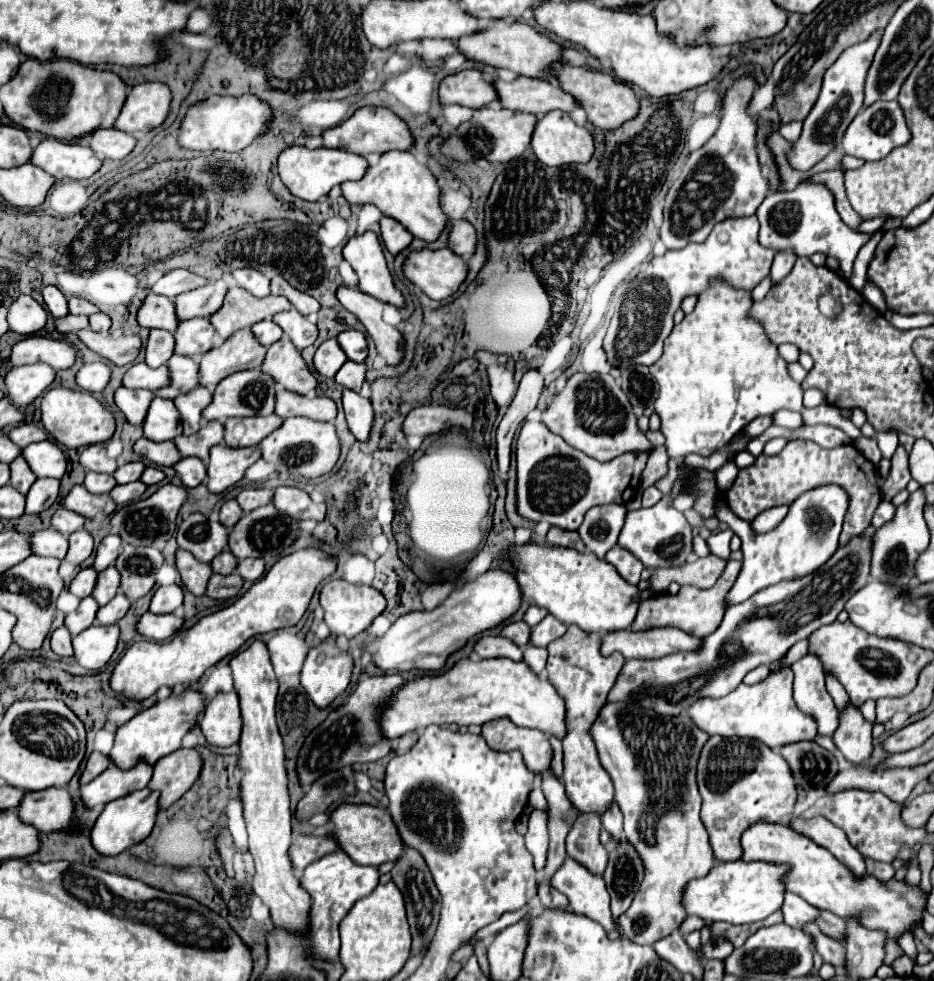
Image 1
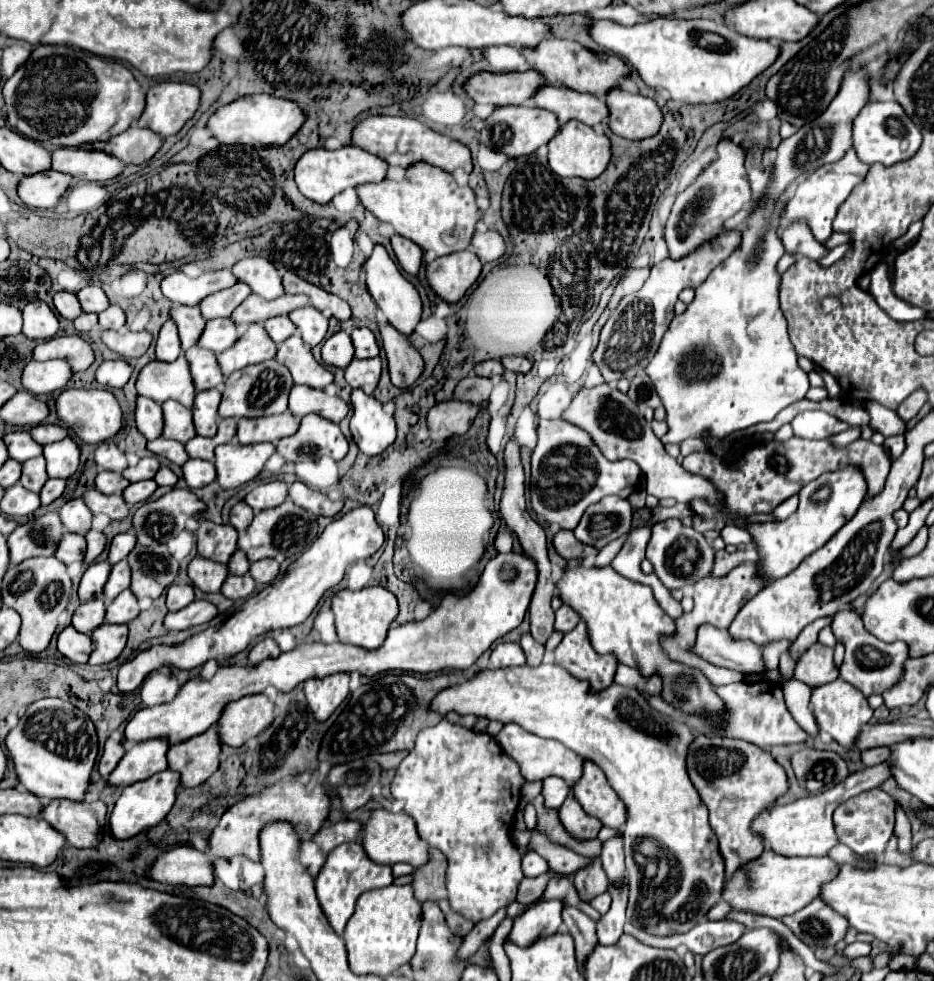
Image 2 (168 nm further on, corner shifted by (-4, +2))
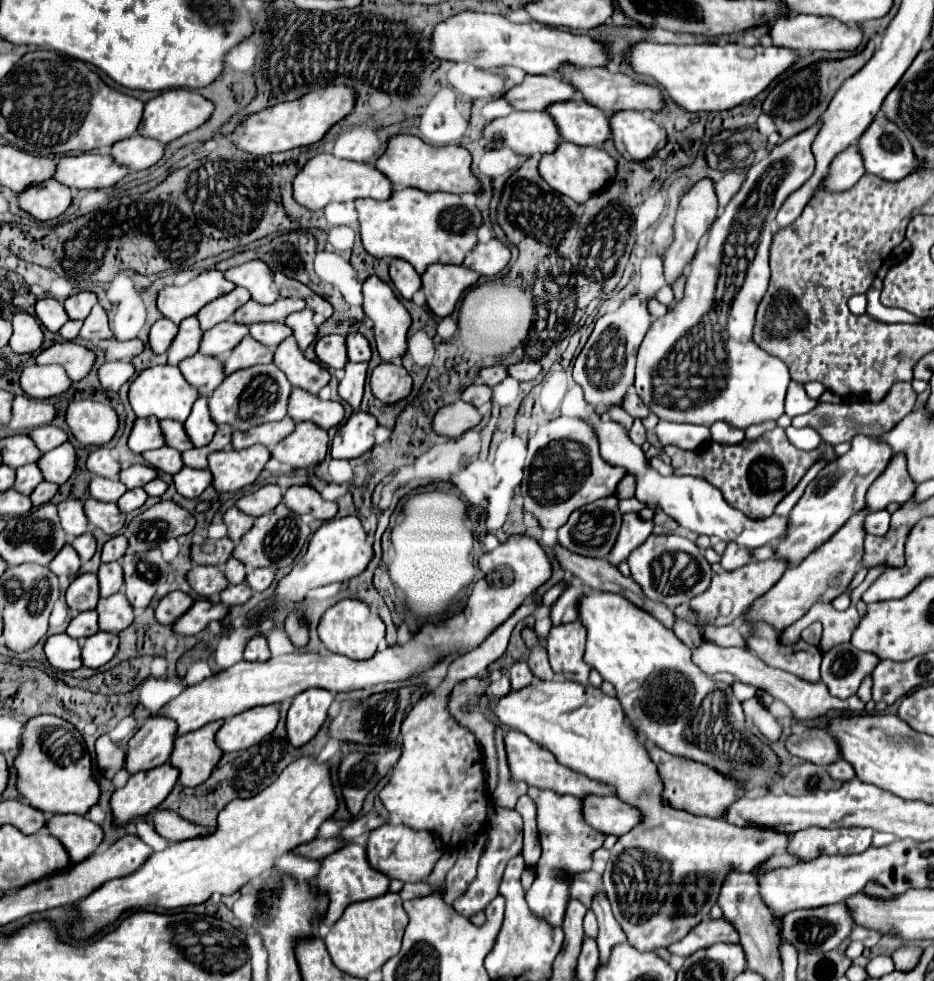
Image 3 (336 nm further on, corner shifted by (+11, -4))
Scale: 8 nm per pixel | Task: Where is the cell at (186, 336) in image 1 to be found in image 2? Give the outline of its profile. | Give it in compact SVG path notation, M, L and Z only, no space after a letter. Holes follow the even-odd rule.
M215 318L205 322L205 328L197 340L197 346L211 350L215 354L221 354L229 346L233 346L237 338L239 338L237 328L229 318Z

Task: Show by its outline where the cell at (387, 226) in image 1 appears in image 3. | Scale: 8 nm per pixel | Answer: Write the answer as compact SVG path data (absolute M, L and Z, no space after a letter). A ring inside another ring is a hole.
M392 260L390 264L390 278L396 286L396 290L406 298L406 300L412 300L412 296L420 290L422 282L420 282L420 276L418 272L404 260Z

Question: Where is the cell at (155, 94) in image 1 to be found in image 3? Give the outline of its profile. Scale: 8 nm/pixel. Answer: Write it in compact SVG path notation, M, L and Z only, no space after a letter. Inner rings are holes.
M180 88L166 90L160 96L156 96L156 98L146 102L144 118L140 122L138 134L154 138L154 140L160 140L162 144L168 144L168 142L172 142L172 140L176 140L176 138L200 128L204 122L210 120L212 112L214 112L214 104L210 100L206 100L204 96L200 96L198 92L180 90Z

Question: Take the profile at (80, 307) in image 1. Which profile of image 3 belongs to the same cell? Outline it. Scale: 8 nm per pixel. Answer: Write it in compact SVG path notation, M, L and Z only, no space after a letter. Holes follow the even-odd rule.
M80 292L80 294L74 294L70 296L66 302L64 302L64 308L66 308L66 314L72 318L72 320L86 320L88 318L88 312L92 310L92 306L96 304L96 294L94 292Z

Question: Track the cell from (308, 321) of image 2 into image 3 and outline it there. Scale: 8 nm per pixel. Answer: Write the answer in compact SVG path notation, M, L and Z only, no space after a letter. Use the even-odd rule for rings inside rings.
M304 308L304 310L296 312L296 314L290 314L290 316L284 320L284 324L288 324L288 326L292 328L294 338L296 338L296 342L298 342L300 350L306 350L306 348L316 340L318 328L316 328L316 324L312 322L312 316L314 316L314 312L312 312L310 308Z

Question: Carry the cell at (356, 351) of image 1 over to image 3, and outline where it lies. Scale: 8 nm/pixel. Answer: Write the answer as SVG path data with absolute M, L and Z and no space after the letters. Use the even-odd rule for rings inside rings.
M352 332L346 336L346 346L348 346L348 360L350 362L368 362L372 356L368 340L358 332Z

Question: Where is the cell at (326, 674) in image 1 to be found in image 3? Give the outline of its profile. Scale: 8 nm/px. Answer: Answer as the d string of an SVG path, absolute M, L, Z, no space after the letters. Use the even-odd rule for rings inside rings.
M318 688L306 690L294 698L286 720L288 740L292 746L300 748L318 734L320 726L326 720L326 712L332 700L334 700L334 694L328 694Z

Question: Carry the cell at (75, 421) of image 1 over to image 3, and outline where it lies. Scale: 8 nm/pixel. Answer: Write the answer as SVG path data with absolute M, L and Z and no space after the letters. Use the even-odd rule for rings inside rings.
M94 400L72 402L66 412L66 424L84 446L108 444L118 430L118 422L118 412L112 406Z

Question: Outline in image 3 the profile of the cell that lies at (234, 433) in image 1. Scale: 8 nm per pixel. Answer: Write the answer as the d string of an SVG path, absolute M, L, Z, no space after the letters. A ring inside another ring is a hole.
M286 416L284 420L280 422L272 422L272 424L260 424L256 428L250 428L246 432L240 432L236 430L234 436L232 436L232 446L236 450L242 450L242 448L250 448L254 444L264 444L266 448L274 448L280 440L284 440L284 436L290 436L296 428L296 422Z

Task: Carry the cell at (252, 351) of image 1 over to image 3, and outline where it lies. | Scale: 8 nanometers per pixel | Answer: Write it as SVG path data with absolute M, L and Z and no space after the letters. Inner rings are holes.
M246 336L236 350L232 350L224 364L226 364L226 374L232 374L236 370L242 370L242 368L250 368L250 366L256 366L256 364L268 364L272 362L272 356L274 352L270 348L266 348L264 344L260 344L258 340L254 340L252 336Z

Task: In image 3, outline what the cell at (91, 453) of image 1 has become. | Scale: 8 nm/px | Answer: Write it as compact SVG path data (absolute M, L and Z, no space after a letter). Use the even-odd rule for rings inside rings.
M106 446L96 448L88 456L86 466L92 476L102 476L102 478L118 478L118 472L120 472L120 464L114 460L114 456Z

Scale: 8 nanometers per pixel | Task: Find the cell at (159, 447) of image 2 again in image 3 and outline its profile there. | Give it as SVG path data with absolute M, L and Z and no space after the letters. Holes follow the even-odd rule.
M162 446L162 448L156 448L156 450L148 450L142 456L144 456L144 460L152 468L158 468L158 470L168 472L168 474L176 474L184 466L182 454L178 450L174 450L174 448L170 448L170 446Z

